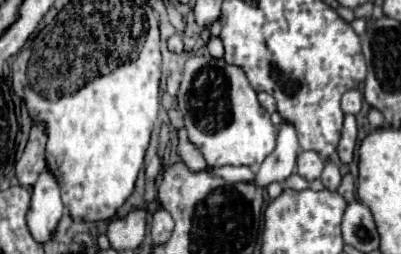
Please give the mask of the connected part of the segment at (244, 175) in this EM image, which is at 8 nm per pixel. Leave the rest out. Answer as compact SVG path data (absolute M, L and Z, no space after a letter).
M216 167L212 169L212 173L226 181L250 181L254 175L250 167Z

